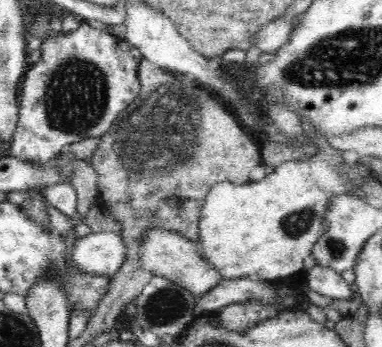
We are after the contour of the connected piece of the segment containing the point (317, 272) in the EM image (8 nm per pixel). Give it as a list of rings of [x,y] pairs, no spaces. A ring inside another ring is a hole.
[[[313,266],[305,272],[305,276],[310,291],[328,299],[352,300],[352,289],[340,274],[320,266]]]

